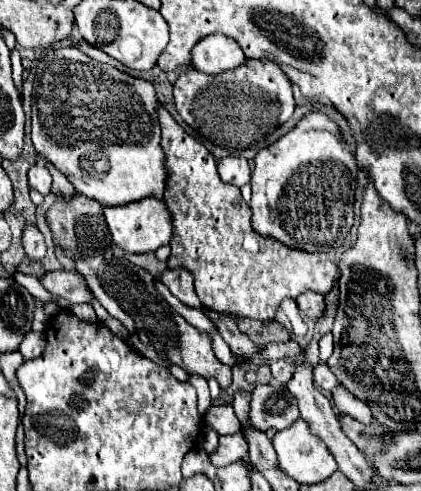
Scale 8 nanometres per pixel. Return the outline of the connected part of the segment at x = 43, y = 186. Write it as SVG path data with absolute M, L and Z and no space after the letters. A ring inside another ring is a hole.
M43 162L33 164L27 170L27 182L29 182L29 188L33 188L33 190L37 190L41 194L49 194L49 190L51 190L51 174L43 166Z

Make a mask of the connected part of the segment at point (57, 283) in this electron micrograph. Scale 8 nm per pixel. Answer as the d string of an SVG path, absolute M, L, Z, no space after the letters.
M67 270L45 272L41 278L41 284L49 294L65 298L69 300L69 304L91 302L91 292L85 286L85 280L75 272L67 272Z

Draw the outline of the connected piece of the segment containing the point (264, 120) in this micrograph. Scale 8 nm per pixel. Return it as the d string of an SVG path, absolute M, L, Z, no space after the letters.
M247 60L243 66L217 76L193 68L183 70L173 84L173 94L181 118L211 144L231 152L257 146L265 136L285 124L295 110L289 78L269 60Z

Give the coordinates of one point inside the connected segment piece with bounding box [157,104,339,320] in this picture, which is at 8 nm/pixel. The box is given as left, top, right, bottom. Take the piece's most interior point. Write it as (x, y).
(236, 271)

